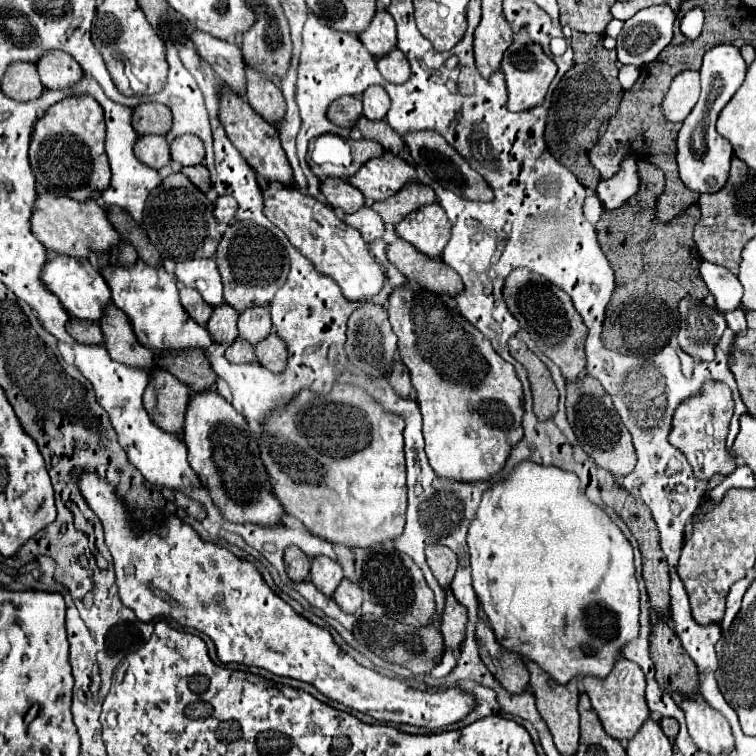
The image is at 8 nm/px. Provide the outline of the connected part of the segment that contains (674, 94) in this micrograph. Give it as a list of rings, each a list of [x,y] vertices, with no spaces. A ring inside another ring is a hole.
[[[682,71],[670,83],[670,89],[662,103],[662,113],[668,123],[682,123],[690,109],[696,105],[700,95],[700,73],[698,71]]]

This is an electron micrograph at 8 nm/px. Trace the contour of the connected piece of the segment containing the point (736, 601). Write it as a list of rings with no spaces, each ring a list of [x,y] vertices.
[[[744,577],[744,579],[740,579],[738,583],[734,583],[734,585],[730,587],[730,593],[728,593],[728,597],[726,597],[726,613],[724,613],[724,619],[722,619],[722,623],[720,623],[722,629],[724,629],[724,625],[730,627],[732,619],[736,617],[736,613],[738,613],[738,609],[740,609],[742,595],[744,595],[744,591],[748,589],[748,585],[750,585],[750,581]]]

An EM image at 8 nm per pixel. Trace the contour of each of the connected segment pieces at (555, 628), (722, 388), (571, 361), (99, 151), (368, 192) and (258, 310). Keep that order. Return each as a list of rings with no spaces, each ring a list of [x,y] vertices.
[[[530,461],[520,463],[504,481],[494,483],[480,501],[480,509],[470,523],[468,529],[468,547],[470,547],[470,565],[472,565],[472,585],[478,597],[478,603],[482,605],[482,611],[500,641],[502,647],[506,647],[512,653],[518,653],[524,659],[530,659],[538,663],[554,681],[566,685],[568,681],[576,677],[606,677],[616,659],[618,653],[626,643],[636,639],[640,631],[640,591],[638,591],[638,581],[634,575],[634,559],[632,559],[632,545],[630,541],[622,535],[622,531],[614,525],[614,521],[594,503],[586,499],[586,495],[580,493],[580,479],[574,473],[556,469],[556,467],[542,467]]]
[[[716,381],[706,383],[698,395],[690,397],[676,409],[668,441],[688,457],[698,479],[710,479],[716,473],[728,475],[736,469],[736,457],[726,451],[726,435],[732,411],[734,401],[730,389],[724,383]]]
[[[514,269],[514,273],[506,279],[502,293],[510,313],[520,321],[522,329],[530,333],[538,349],[562,369],[562,375],[566,381],[576,381],[586,367],[584,341],[586,341],[588,329],[582,323],[582,317],[578,315],[578,311],[574,309],[568,293],[556,287],[554,283],[550,283],[548,279],[544,279],[542,275],[532,273],[528,269]]]
[[[90,95],[84,97],[66,97],[64,101],[52,105],[42,119],[34,125],[34,135],[30,143],[30,167],[36,175],[38,193],[50,195],[66,195],[78,203],[86,203],[94,199],[94,193],[102,193],[110,183],[110,167],[108,157],[104,153],[104,115],[100,105]]]
[[[384,153],[382,157],[372,159],[372,163],[366,163],[356,175],[352,175],[348,181],[358,187],[366,199],[382,201],[396,191],[400,191],[406,183],[416,181],[416,171],[406,161],[402,161],[396,155]]]
[[[254,307],[240,313],[238,319],[238,333],[248,343],[260,343],[268,333],[272,333],[272,321],[266,307]]]

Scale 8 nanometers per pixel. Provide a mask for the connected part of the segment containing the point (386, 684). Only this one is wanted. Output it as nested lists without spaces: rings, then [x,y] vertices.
[[[84,473],[78,485],[86,503],[104,525],[106,545],[114,557],[120,599],[140,621],[148,623],[154,617],[170,617],[180,627],[206,633],[214,641],[222,663],[262,667],[274,675],[310,683],[328,699],[380,721],[438,729],[460,721],[472,711],[474,701],[470,693],[462,693],[460,689],[424,693],[358,665],[334,643],[326,629],[310,623],[282,601],[252,563],[234,557],[214,543],[202,541],[176,515],[170,515],[154,531],[138,535],[128,529],[124,507],[116,499],[112,485],[96,473]]]

